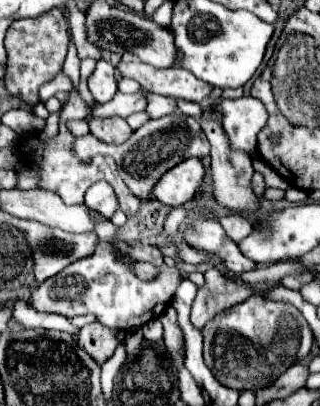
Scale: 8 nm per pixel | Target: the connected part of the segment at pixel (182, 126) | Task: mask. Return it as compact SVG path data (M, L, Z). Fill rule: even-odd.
M175 111L161 119L149 119L143 127L139 127L121 145L103 143L89 133L89 135L75 139L73 151L81 161L89 161L95 155L111 155L115 159L115 163L119 167L119 175L125 181L125 185L129 187L129 191L135 193L135 197L139 197L141 201L149 201L153 195L153 187L161 179L161 175L165 175L171 167L175 167L177 163L181 163L187 157L209 155L209 143L207 143L207 137L203 135L199 121L195 117L187 117L187 115L181 115L179 111Z

